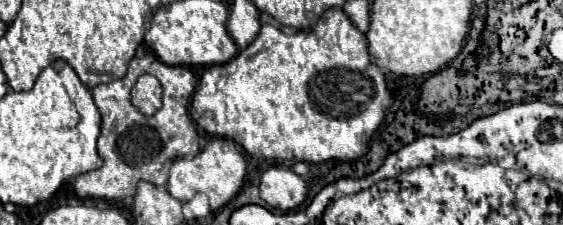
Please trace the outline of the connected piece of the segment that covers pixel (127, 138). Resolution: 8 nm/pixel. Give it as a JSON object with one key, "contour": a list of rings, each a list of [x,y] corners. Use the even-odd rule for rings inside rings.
{"contour":[[[146,54],[142,58],[134,58],[130,62],[128,74],[124,78],[112,80],[108,84],[98,84],[92,90],[92,96],[94,96],[94,102],[96,102],[100,114],[102,114],[102,126],[100,126],[100,136],[98,136],[98,154],[104,160],[104,164],[98,170],[92,170],[92,172],[76,176],[76,182],[74,182],[76,194],[80,198],[102,198],[102,200],[118,202],[124,196],[134,196],[138,180],[146,180],[146,182],[150,182],[154,186],[164,186],[166,180],[168,180],[170,164],[176,158],[194,158],[200,152],[198,134],[196,134],[196,128],[194,128],[194,124],[192,124],[192,120],[188,116],[188,102],[192,98],[194,88],[196,88],[196,78],[194,78],[194,74],[188,68],[184,68],[184,66],[168,66],[168,64],[160,62],[154,54]],[[140,74],[154,74],[160,80],[160,84],[162,84],[162,108],[150,118],[142,116],[130,102],[130,90],[136,84],[136,78]]]}

